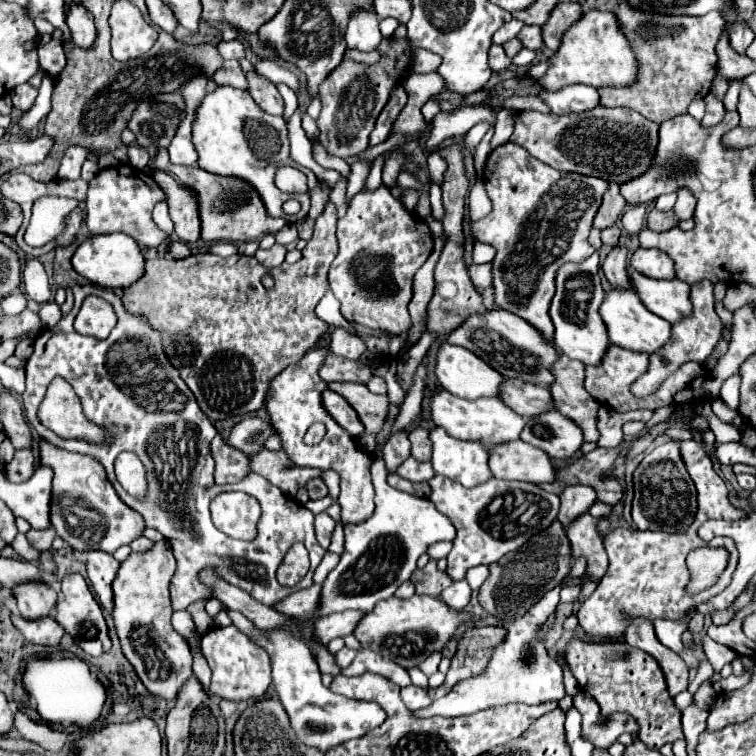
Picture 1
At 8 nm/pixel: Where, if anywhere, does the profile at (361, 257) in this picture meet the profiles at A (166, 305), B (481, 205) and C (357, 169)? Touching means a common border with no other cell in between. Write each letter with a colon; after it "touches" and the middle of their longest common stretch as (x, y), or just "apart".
A: touches (335, 257)
B: apart
C: touches (353, 197)

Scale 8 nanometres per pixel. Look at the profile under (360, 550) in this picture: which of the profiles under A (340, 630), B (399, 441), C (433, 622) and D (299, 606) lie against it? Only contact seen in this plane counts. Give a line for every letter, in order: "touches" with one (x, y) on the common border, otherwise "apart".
A: touches (340, 611)
B: touches (385, 465)
C: touches (379, 601)
D: touches (318, 602)

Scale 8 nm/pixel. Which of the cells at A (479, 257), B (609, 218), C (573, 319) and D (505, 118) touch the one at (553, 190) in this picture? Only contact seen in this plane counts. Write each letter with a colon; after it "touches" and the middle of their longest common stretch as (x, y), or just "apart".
A: touches (490, 245)
B: touches (599, 205)
C: touches (555, 289)
D: touches (501, 145)

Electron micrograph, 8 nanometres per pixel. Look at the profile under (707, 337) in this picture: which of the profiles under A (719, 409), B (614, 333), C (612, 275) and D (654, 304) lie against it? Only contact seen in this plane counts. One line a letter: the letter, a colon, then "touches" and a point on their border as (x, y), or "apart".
A: apart
B: touches (664, 344)
C: apart
D: touches (691, 306)

